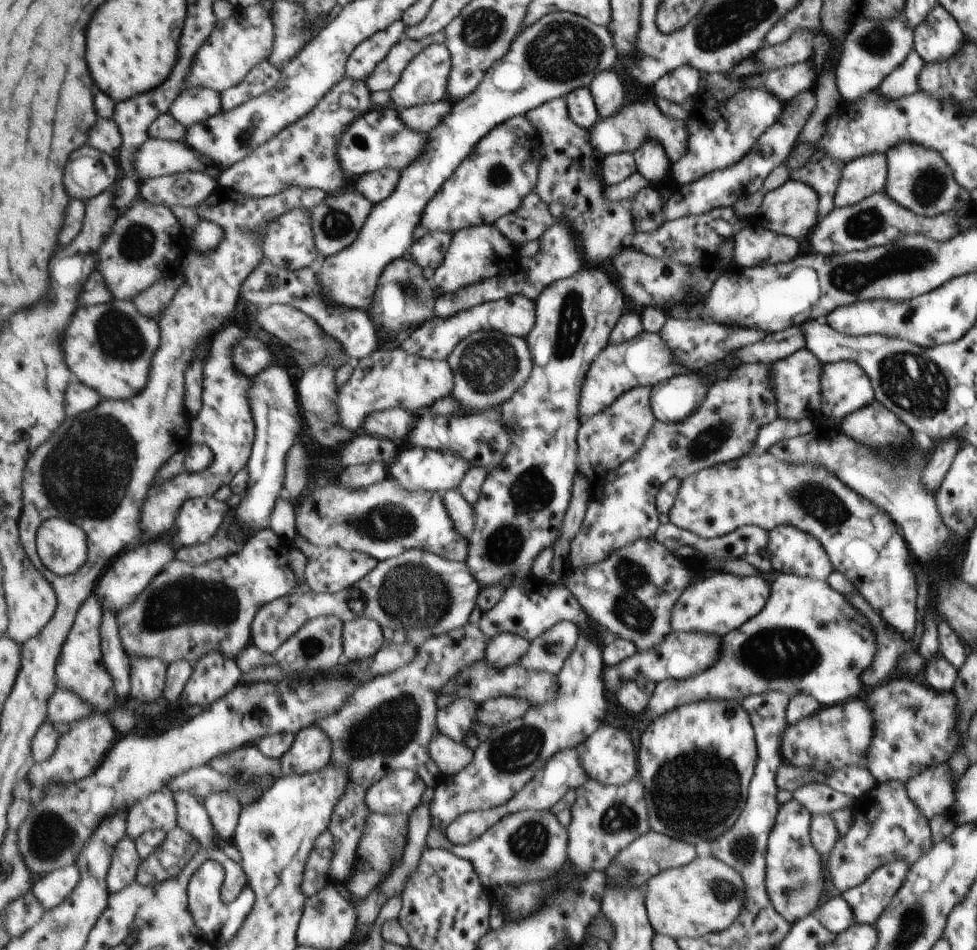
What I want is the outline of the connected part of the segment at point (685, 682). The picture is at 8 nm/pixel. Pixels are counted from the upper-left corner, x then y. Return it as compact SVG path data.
M775 573L771 584L771 594L765 606L760 610L759 614L749 619L743 626L736 628L735 631L729 631L727 635L720 637L720 657L718 662L712 667L705 669L703 672L690 676L686 679L665 679L654 684L651 696L645 705L642 712L641 720L645 720L645 724L649 724L658 716L664 715L667 711L672 711L674 708L699 701L737 701L743 700L746 696L758 695L764 692L780 691L791 697L796 692L812 696L821 707L841 704L847 698L855 698L859 694L859 672L863 672L867 666L871 666L873 662L873 654L875 654L875 634L871 630L872 624L868 622L866 616L863 616L858 610L836 589L832 589L825 581L810 580L807 577L797 575L786 575L785 573Z

